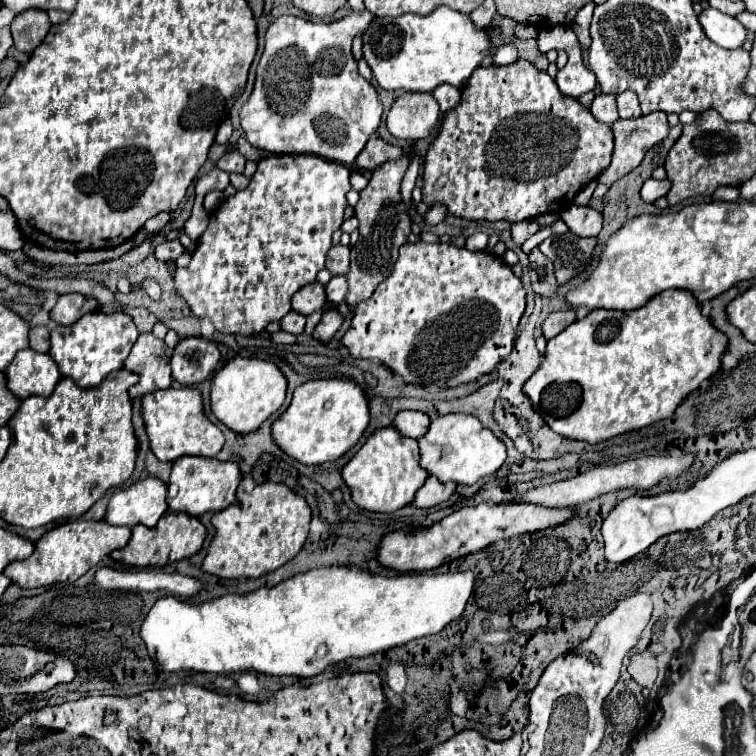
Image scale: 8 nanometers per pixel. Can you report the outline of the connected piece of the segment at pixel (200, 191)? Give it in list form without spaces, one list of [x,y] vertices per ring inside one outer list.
[[[211,169],[209,173],[205,173],[199,181],[197,181],[197,185],[195,185],[195,201],[199,201],[199,203],[203,203],[203,199],[205,199],[205,195],[209,193],[209,191],[223,191],[225,187],[229,185],[229,173],[225,173],[223,169]]]

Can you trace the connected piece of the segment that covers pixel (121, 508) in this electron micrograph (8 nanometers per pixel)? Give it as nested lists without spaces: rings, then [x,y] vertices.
[[[157,477],[137,481],[127,489],[117,489],[107,507],[109,525],[153,527],[167,513],[167,485]]]

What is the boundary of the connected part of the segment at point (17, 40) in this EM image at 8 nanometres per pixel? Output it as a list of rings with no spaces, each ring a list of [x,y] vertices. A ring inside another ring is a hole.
[[[27,9],[25,13],[17,15],[11,23],[15,49],[23,51],[23,53],[33,53],[33,49],[37,45],[41,45],[41,41],[49,33],[49,29],[51,29],[51,23],[49,23],[49,17],[45,11]]]

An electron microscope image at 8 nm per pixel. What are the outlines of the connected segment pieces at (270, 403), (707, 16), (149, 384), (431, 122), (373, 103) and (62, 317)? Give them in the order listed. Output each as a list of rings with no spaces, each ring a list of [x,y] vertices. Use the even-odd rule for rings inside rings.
[[[233,357],[215,375],[211,387],[211,409],[215,417],[235,433],[253,433],[285,403],[287,379],[275,363],[251,357]]]
[[[705,9],[699,15],[699,23],[705,35],[723,49],[739,49],[745,43],[747,29],[735,17],[729,17],[717,9]]]
[[[141,333],[123,367],[139,373],[141,381],[129,389],[129,395],[143,397],[147,393],[171,387],[171,349],[153,333]]]
[[[403,93],[387,113],[387,129],[395,139],[419,141],[439,125],[441,109],[431,93]]]
[[[349,13],[339,21],[307,21],[303,17],[283,15],[271,23],[265,49],[257,67],[255,89],[243,105],[239,117],[247,141],[275,155],[319,155],[329,161],[353,165],[367,139],[377,131],[383,107],[379,103],[375,87],[359,75],[357,61],[351,53],[351,41],[359,31],[365,31],[375,19],[373,13]]]
[[[79,293],[61,295],[57,305],[51,311],[51,319],[59,325],[73,325],[85,313],[93,313],[99,309],[99,303],[93,297],[85,297]]]

